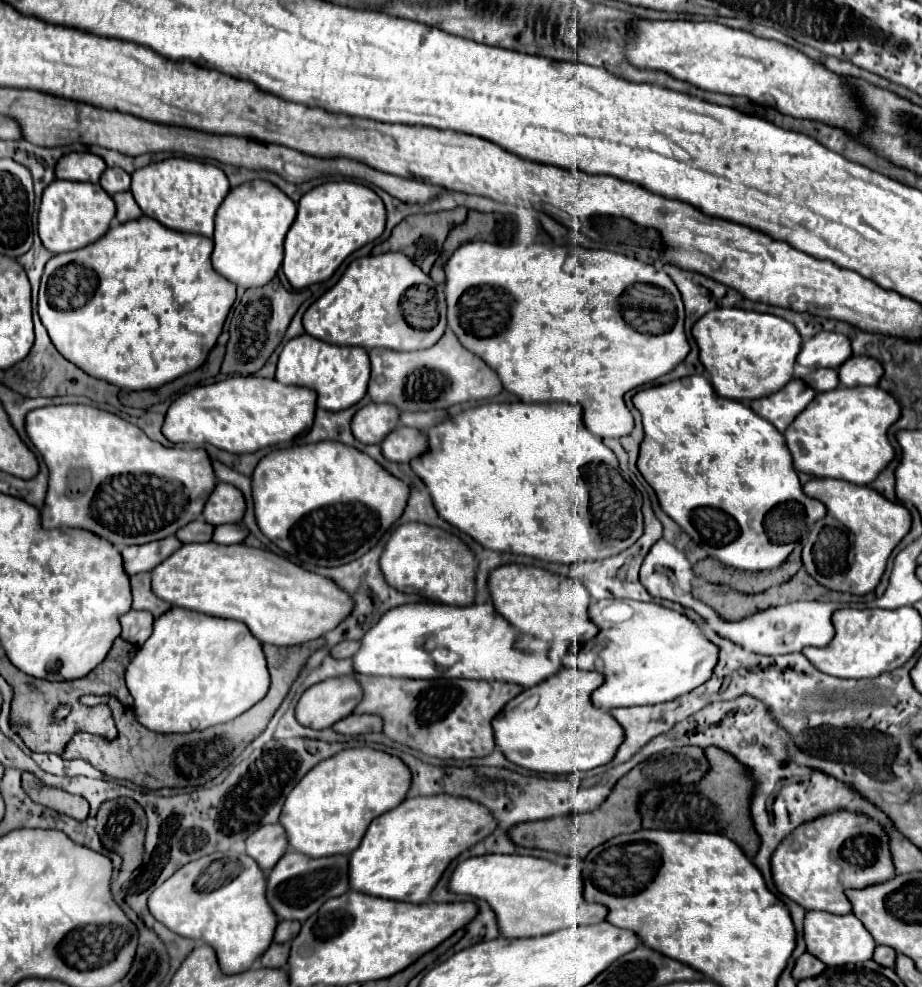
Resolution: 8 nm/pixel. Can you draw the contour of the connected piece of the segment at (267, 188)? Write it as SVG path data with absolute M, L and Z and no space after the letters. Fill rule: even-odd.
M248 181L242 187L230 189L226 195L224 203L220 205L216 213L216 227L214 227L214 251L212 251L212 267L232 281L238 287L262 287L274 279L282 265L282 255L284 255L284 237L294 223L296 217L296 205L294 201L282 193L278 187L274 187L268 181Z

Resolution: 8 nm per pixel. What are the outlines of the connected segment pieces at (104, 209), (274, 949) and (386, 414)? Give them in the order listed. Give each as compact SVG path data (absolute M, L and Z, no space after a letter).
M56 179L42 193L40 213L38 213L38 233L44 247L50 253L54 255L68 253L100 239L108 231L114 213L116 207L112 197L98 183L72 183Z
M272 943L272 945L264 951L264 955L260 957L258 963L260 963L260 967L268 967L268 969L282 969L282 967L286 967L288 951L290 951L290 945L288 945L288 943L284 943L284 945Z
M370 403L356 411L352 433L360 443L378 445L398 425L398 409L388 403Z

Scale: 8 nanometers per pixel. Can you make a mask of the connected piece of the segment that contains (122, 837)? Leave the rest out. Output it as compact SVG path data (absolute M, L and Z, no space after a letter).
M118 797L102 803L96 815L96 833L106 849L114 849L122 857L120 871L134 871L142 863L144 853L144 833L146 833L146 815L144 809L128 797Z

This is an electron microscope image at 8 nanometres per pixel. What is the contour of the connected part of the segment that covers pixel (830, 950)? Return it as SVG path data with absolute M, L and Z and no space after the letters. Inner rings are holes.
M808 911L804 917L804 943L806 953L816 955L816 959L820 959L826 967L842 967L848 963L868 961L876 949L872 935L852 913L832 915L826 911Z

